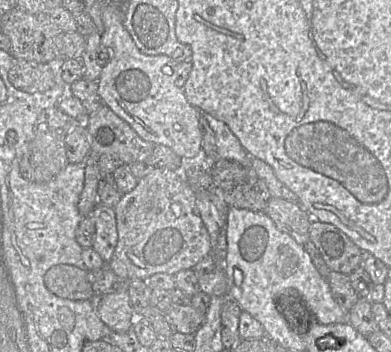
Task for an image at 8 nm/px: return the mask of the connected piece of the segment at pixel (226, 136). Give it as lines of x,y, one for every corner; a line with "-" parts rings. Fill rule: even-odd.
208,113
203,114
215,134
216,157
236,161
244,167
251,169
252,158
248,155
228,125

